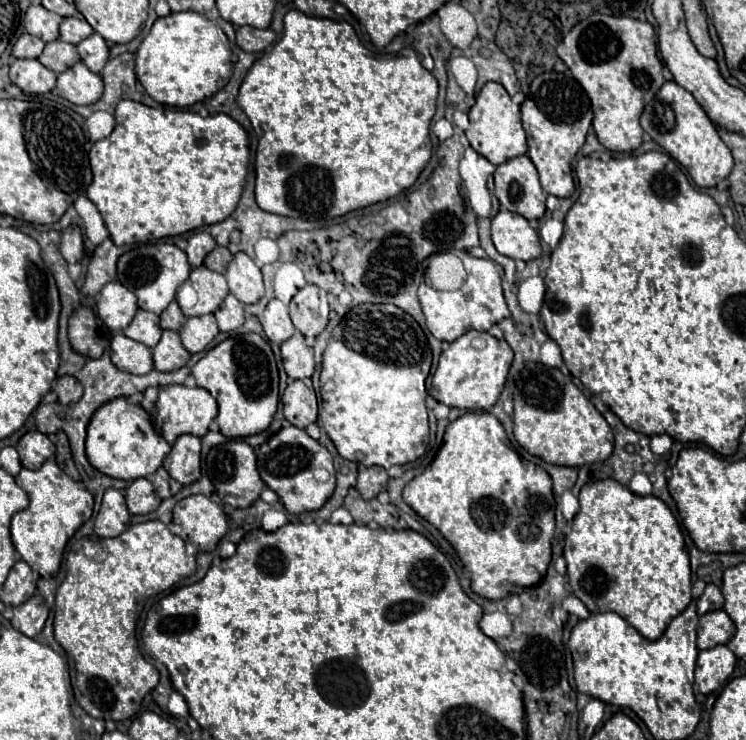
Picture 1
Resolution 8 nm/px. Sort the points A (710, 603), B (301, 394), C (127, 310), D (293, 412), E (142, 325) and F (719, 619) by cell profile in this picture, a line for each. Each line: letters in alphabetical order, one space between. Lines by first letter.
A
B D
C
E
F

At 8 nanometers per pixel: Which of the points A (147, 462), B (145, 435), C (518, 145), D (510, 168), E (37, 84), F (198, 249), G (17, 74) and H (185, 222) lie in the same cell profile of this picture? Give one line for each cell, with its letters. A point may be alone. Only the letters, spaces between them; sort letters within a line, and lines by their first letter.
A B
C
D
E G
F
H

